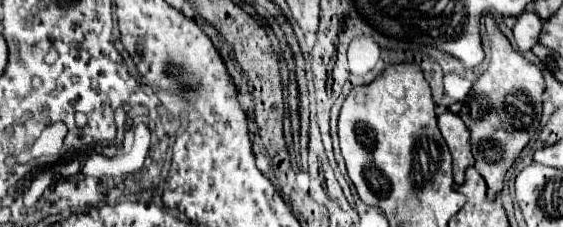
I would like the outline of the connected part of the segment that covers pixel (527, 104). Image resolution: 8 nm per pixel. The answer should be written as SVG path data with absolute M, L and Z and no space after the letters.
M489 32L491 62L485 74L473 84L467 100L461 108L461 120L469 128L471 146L475 156L475 168L487 182L487 196L495 198L505 180L505 172L511 168L521 150L529 144L531 136L539 128L541 120L541 96L545 90L541 70L513 50L509 40L501 32Z

